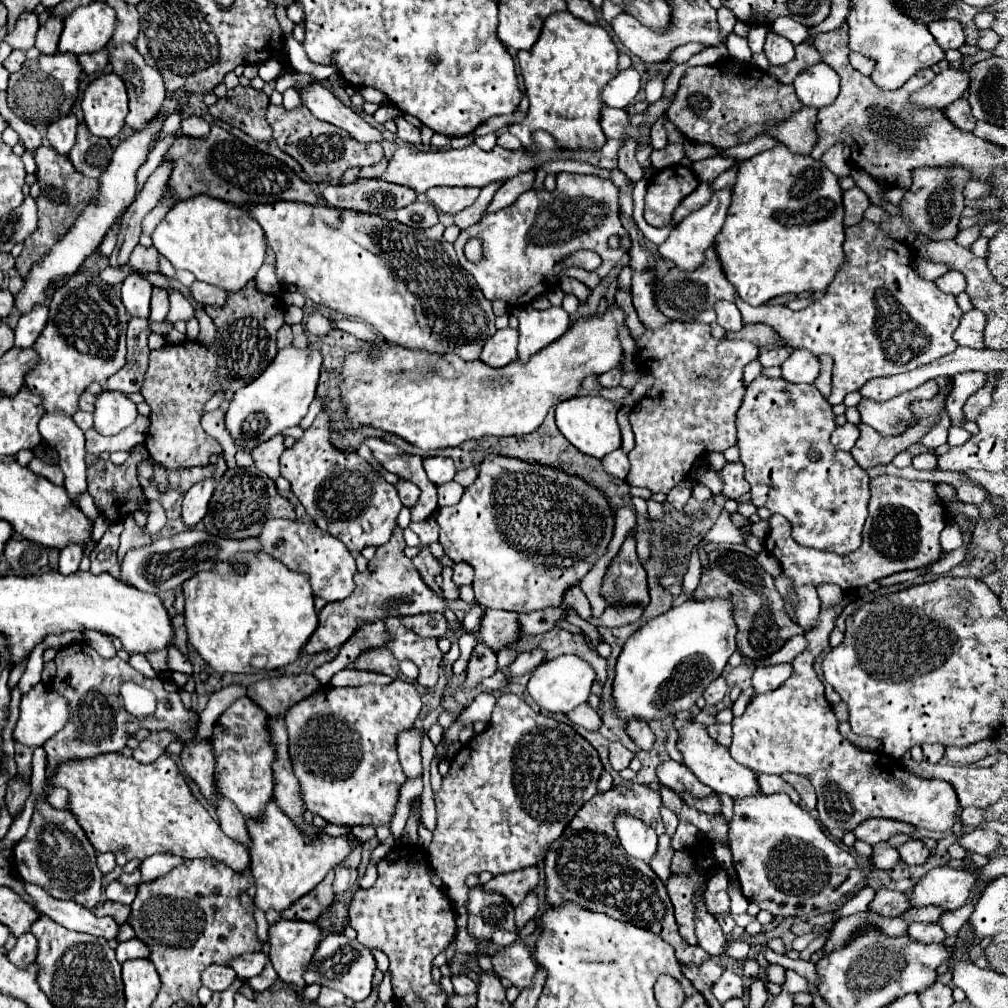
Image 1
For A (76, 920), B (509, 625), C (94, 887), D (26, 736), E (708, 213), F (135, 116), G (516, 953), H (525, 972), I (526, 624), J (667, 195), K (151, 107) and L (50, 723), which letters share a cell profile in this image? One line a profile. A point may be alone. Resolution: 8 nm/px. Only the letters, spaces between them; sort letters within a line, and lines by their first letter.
A
B
C
D L
E
F K
G H
I
J

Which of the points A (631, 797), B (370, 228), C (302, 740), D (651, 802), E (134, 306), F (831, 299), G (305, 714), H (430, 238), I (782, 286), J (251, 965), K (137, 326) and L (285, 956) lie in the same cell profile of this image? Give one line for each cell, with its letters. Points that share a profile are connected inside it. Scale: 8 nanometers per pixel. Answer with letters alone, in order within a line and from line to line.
A D
B H
C G
E
F
I
J
K
L

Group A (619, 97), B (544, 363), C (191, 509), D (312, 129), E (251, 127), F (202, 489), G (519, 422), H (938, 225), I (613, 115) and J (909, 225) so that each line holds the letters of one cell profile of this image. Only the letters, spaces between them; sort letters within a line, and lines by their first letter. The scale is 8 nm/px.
A
B G
C F
D
E
H J
I

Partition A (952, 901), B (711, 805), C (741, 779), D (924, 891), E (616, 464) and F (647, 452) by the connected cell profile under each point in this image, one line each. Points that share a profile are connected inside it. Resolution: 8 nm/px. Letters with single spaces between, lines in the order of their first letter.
A D
B
C
E
F

